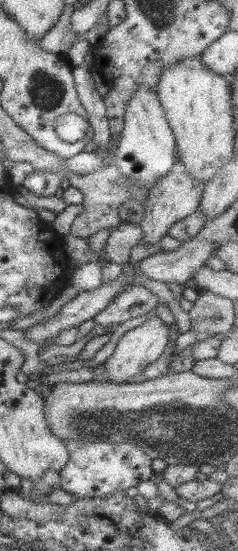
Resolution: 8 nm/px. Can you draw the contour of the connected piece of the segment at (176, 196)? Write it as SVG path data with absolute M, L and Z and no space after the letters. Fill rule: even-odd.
M176 160L174 166L170 168L170 172L160 178L153 187L150 188L150 195L148 195L148 201L144 203L145 213L144 219L139 224L139 228L142 230L142 242L150 244L150 246L160 243L163 236L168 235L168 230L178 220L190 216L193 212L196 212L202 201L202 195L204 194L204 187L206 183L192 178L186 170L186 166Z

